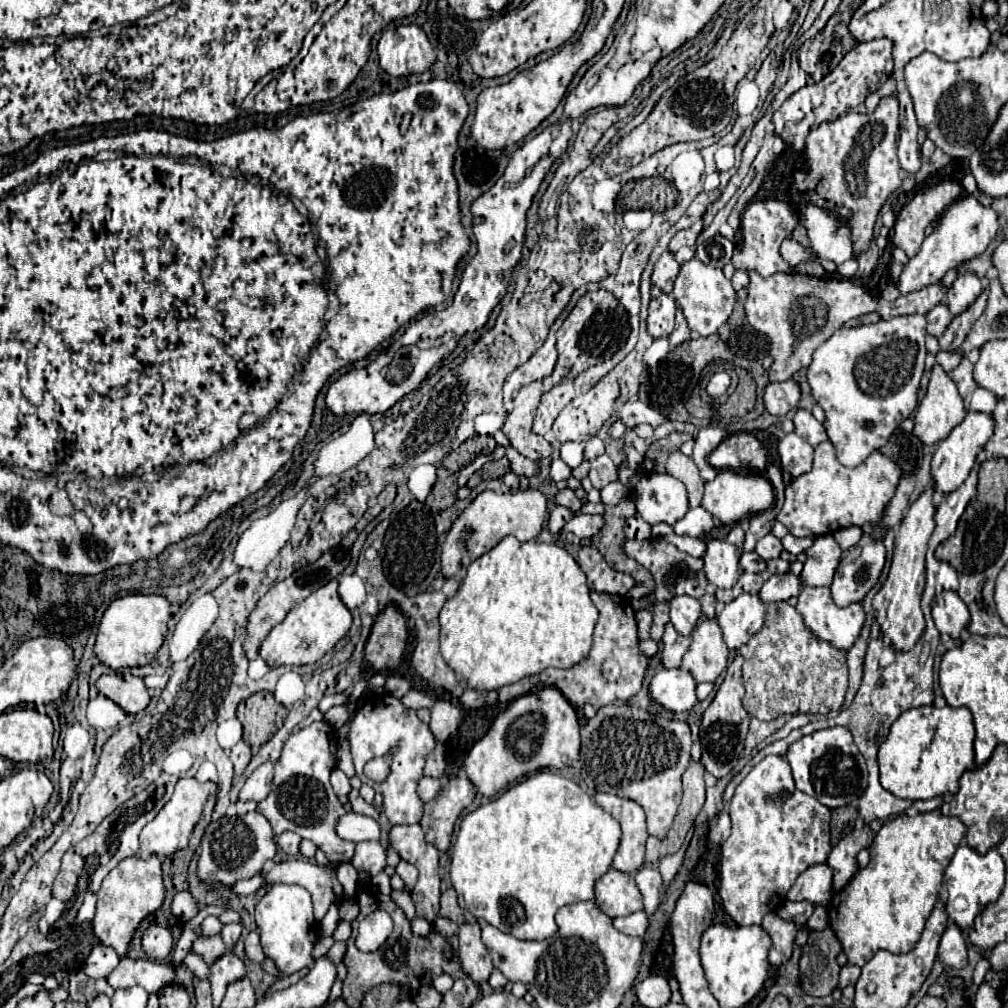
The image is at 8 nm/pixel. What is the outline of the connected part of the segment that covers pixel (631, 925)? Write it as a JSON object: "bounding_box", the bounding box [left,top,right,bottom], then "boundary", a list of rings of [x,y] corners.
{"bounding_box":[613,911,647,937],"boundary":[[[637,911],[637,913],[633,913],[633,915],[613,919],[613,925],[615,925],[621,933],[625,933],[625,935],[643,937],[643,935],[645,935],[645,929],[647,929],[647,915],[645,915],[643,911]]]}

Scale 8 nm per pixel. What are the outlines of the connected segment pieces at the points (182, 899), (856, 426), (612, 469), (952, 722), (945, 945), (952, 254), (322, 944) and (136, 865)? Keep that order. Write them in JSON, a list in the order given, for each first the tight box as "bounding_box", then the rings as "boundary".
[{"bounding_box":[171,891,199,921],"boundary":[[[181,891],[173,897],[173,903],[171,903],[171,909],[173,909],[173,915],[179,917],[181,921],[189,921],[191,917],[195,917],[199,913],[199,907],[197,907],[197,901],[193,899],[193,895],[189,891]]]},{"bounding_box":[807,315,925,467],"boundary":[[[905,315],[895,317],[889,321],[879,321],[873,325],[861,325],[861,327],[841,327],[835,331],[815,353],[813,361],[807,367],[807,383],[811,387],[813,399],[823,407],[825,411],[825,429],[829,435],[829,441],[833,443],[837,451],[837,459],[845,467],[857,467],[861,465],[873,451],[881,449],[891,433],[911,415],[911,411],[917,407],[917,391],[919,391],[919,379],[923,375],[925,367],[925,315]]]},{"bounding_box":[589,455,617,489],"boundary":[[[601,455],[595,461],[591,461],[589,479],[591,479],[591,483],[593,483],[595,489],[601,489],[607,483],[617,481],[617,467],[613,465],[613,461],[607,455]]]},{"bounding_box":[879,705,975,801],"boundary":[[[927,705],[905,711],[891,725],[887,739],[879,747],[881,785],[889,793],[909,801],[925,801],[945,793],[953,795],[957,793],[959,777],[975,769],[973,739],[973,717],[967,707],[937,709]]]},{"bounding_box":[939,923,967,969],"boundary":[[[949,923],[939,943],[939,961],[949,969],[961,969],[967,965],[967,943],[961,933],[961,927]]]},{"bounding_box":[897,193,999,295],"boundary":[[[965,193],[963,197],[959,197],[955,203],[951,203],[945,209],[933,235],[929,235],[923,241],[921,251],[905,265],[905,269],[899,277],[899,285],[897,285],[899,293],[907,295],[907,293],[919,291],[931,283],[937,283],[949,269],[981,255],[987,249],[987,245],[993,241],[993,237],[997,235],[997,229],[999,229],[999,215],[991,207],[981,205],[975,199],[975,195]]]},{"bounding_box":[312,937,335,960],"boundary":[[[320,937],[320,939],[318,939],[317,943],[315,944],[314,950],[312,952],[312,957],[314,960],[325,956],[334,943],[335,941],[333,937]]]},{"bounding_box":[93,855,165,959],"boundary":[[[151,855],[147,861],[129,857],[123,859],[101,883],[97,891],[97,911],[93,919],[93,931],[105,947],[117,951],[119,959],[127,957],[129,943],[145,917],[155,913],[165,899],[165,887],[161,879],[161,861]]]}]

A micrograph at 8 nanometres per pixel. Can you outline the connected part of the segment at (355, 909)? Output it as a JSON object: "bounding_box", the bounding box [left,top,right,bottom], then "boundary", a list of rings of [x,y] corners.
{"bounding_box":[339,901,359,921],"boundary":[[[345,901],[339,905],[339,917],[343,921],[353,921],[359,915],[359,905],[355,901]]]}

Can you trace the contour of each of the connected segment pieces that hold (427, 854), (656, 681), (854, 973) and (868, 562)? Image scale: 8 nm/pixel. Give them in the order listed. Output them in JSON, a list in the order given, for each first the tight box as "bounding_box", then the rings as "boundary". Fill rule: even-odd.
[{"bounding_box":[388,823,441,921],"boundary":[[[419,823],[407,825],[407,827],[403,827],[403,825],[401,827],[392,827],[388,836],[391,843],[393,843],[393,847],[399,851],[401,859],[413,863],[419,871],[419,881],[411,891],[417,915],[427,919],[427,921],[435,921],[439,917],[439,895],[441,895],[441,889],[439,889],[439,881],[441,881],[439,879],[439,851],[425,839],[425,831]]]},{"bounding_box":[649,667,699,713],"boundary":[[[675,667],[675,669],[657,671],[649,685],[649,693],[665,709],[673,713],[683,713],[683,711],[691,711],[699,703],[695,687],[697,683],[693,675],[689,675],[689,671],[681,667]]]},{"bounding_box":[839,965,861,987],"boundary":[[[855,965],[843,967],[843,969],[841,969],[841,975],[839,975],[839,985],[841,985],[841,987],[855,985],[857,979],[859,979],[859,975],[861,975],[861,967],[855,967]]]},{"bounding_box":[831,535,885,607],"boundary":[[[863,535],[857,545],[843,551],[835,579],[831,583],[831,597],[837,607],[863,601],[869,589],[877,583],[885,565],[883,541],[873,541]]]}]

